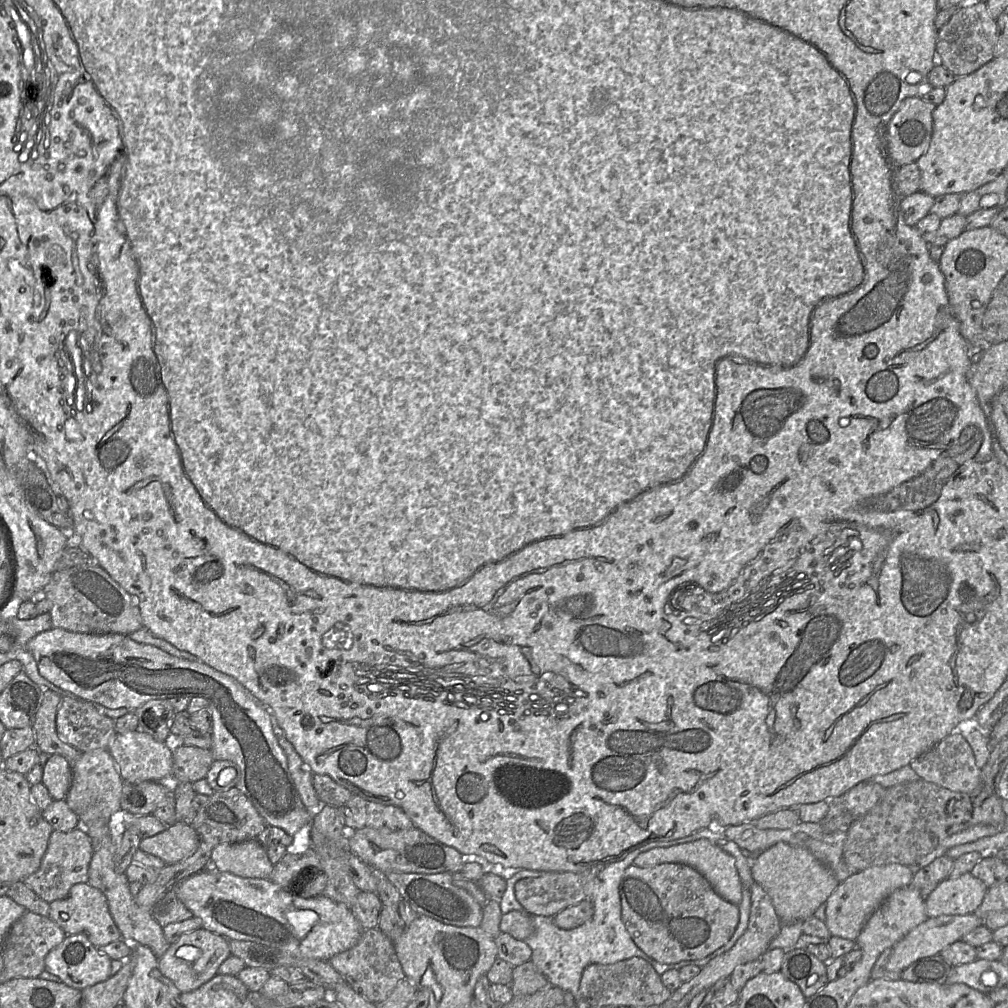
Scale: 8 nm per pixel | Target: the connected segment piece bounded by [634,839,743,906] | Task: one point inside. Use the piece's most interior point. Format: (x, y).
(719, 868)

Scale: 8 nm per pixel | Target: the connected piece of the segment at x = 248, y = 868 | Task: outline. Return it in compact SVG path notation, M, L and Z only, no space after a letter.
M258 839L220 844L210 855L215 870L244 878L270 878L274 865Z

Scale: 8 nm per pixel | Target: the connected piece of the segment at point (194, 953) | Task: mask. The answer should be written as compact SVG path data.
M200 927L182 934L176 942L170 944L168 950L159 957L159 968L180 992L190 992L218 974L219 966L230 955L226 937Z

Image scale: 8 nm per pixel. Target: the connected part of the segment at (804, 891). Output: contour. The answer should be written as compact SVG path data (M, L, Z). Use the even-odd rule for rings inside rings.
M784 842L761 852L751 870L755 882L770 896L783 924L804 921L814 915L839 883L831 870L808 849Z

